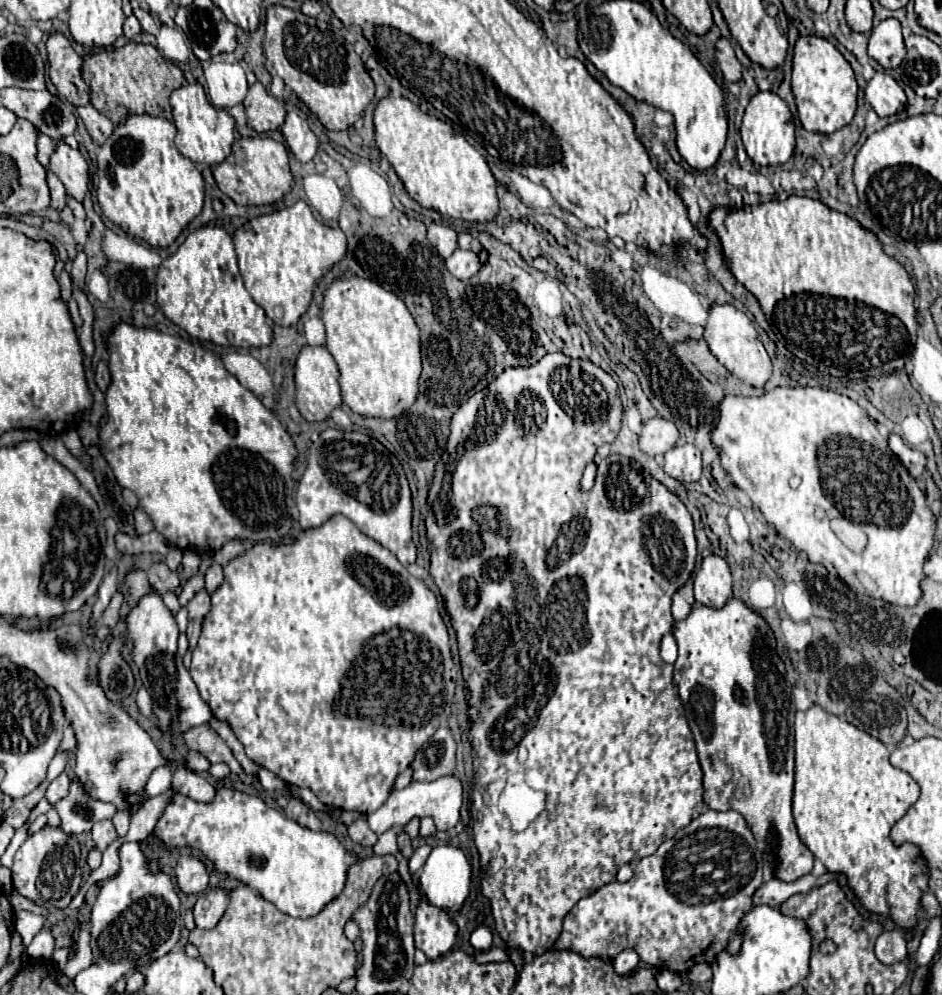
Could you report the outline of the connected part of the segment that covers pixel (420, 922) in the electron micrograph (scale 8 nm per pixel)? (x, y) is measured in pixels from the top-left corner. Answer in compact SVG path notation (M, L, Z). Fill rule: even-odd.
M421 894L415 910L415 946L435 960L453 950L457 942L457 924L445 908L437 908Z

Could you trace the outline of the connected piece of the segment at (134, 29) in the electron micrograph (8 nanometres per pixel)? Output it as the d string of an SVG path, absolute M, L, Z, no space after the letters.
M129 16L129 18L125 20L125 24L123 24L123 30L125 30L125 36L131 40L133 36L141 34L141 24L139 24L139 20L137 20L135 16Z

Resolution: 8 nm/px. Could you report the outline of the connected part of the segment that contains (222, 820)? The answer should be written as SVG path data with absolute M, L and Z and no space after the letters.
M225 786L215 790L215 798L211 802L197 802L175 792L157 820L155 834L169 850L185 846L201 850L201 854L213 862L217 872L223 872L257 890L265 900L273 902L277 910L293 918L315 916L327 902L331 902L331 898L337 898L347 880L347 866L351 866L351 862L357 858L355 854L347 852L333 834L307 830L295 820L287 818L281 810L269 808L261 798Z

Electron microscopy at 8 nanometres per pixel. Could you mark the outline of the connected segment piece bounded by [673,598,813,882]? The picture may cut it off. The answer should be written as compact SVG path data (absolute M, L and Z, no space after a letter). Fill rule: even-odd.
M729 598L723 608L695 606L691 608L685 620L673 624L673 636L679 646L679 658L675 662L673 684L679 690L683 700L689 728L695 736L699 760L703 766L703 800L711 810L737 810L745 816L751 832L759 842L765 842L769 828L777 832L777 860L779 866L775 870L775 878L783 882L795 882L803 874L809 874L813 868L813 854L801 842L793 814L791 814L791 798L793 798L793 720L795 706L791 706L791 684L785 678L783 660L775 650L775 636L771 626L765 622L761 614L747 608L739 598ZM723 750L727 754L727 762L719 762L715 752Z

